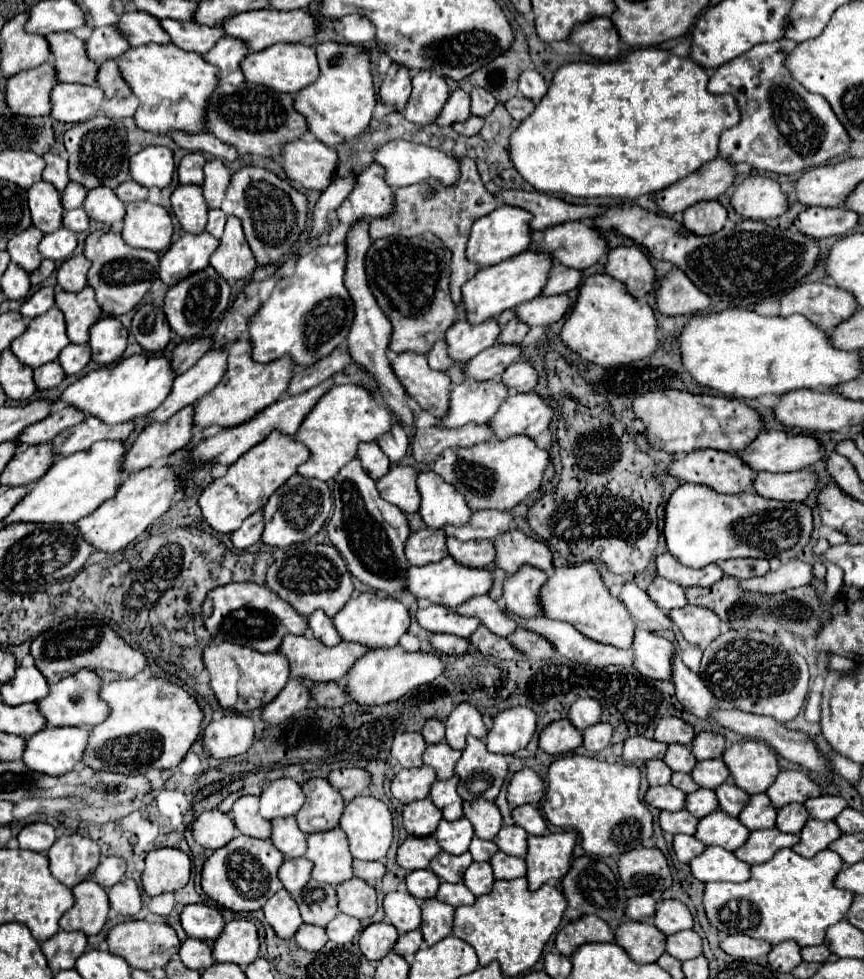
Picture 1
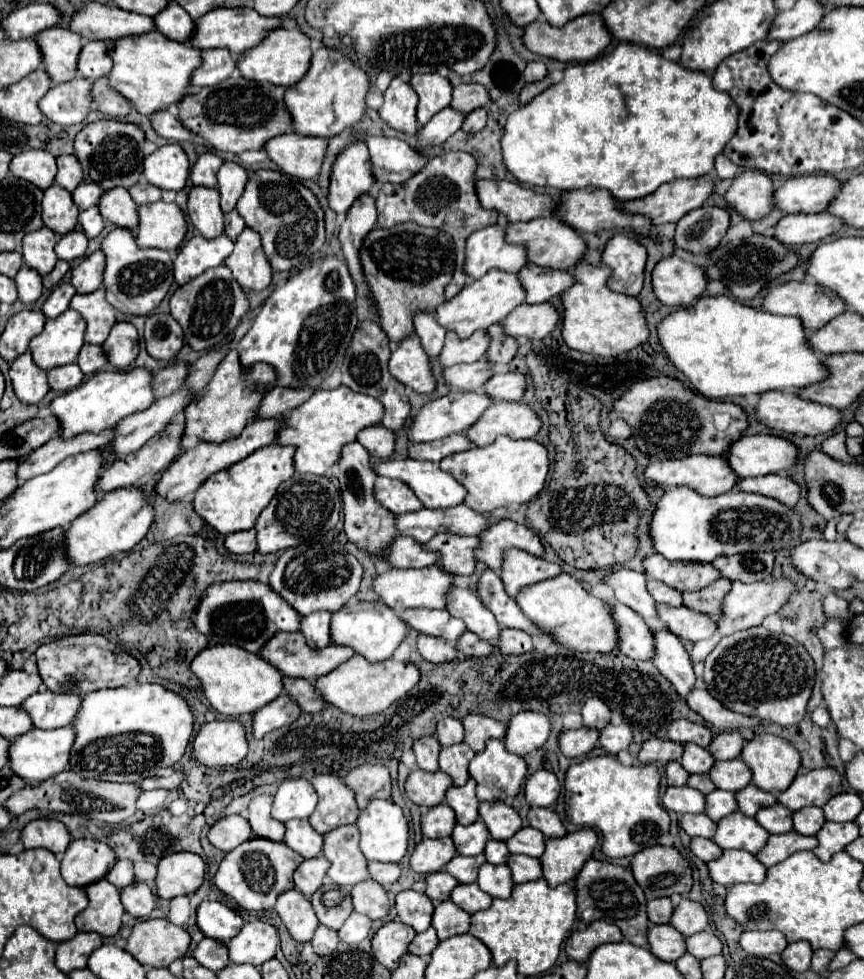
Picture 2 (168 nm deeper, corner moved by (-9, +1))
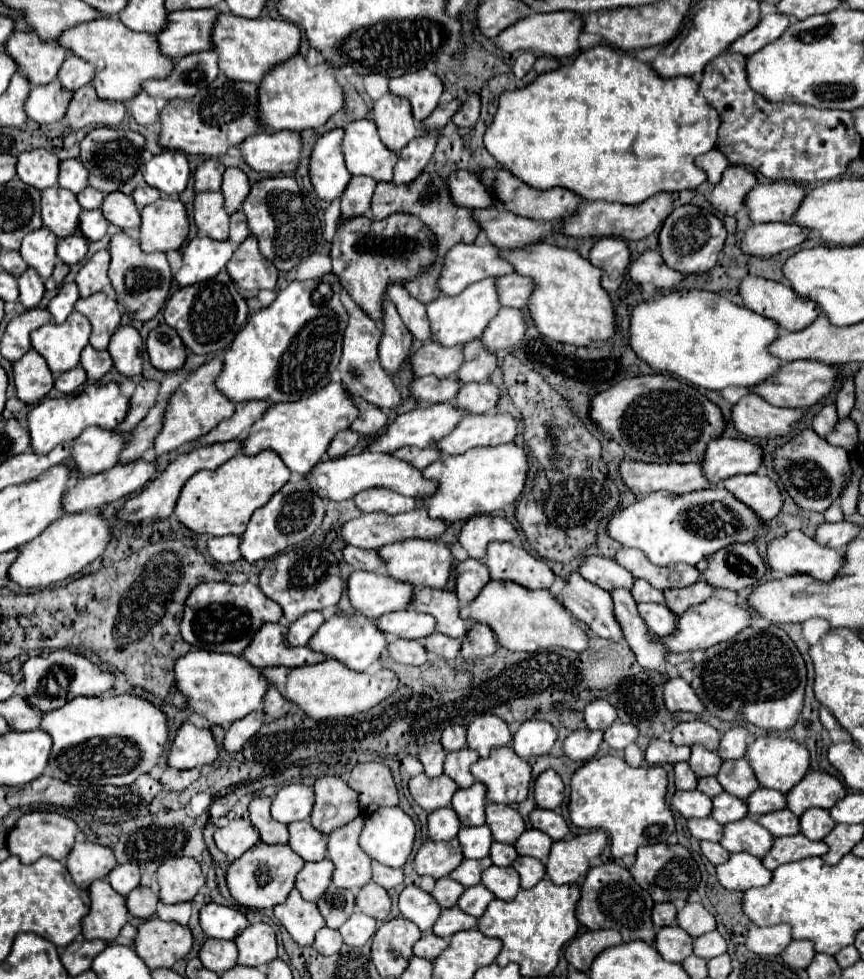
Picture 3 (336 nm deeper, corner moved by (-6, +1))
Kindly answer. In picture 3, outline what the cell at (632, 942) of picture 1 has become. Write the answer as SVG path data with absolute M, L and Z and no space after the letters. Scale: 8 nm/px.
M669 925L669 927L659 929L655 947L665 961L681 963L683 959L687 959L693 953L693 939L681 927Z

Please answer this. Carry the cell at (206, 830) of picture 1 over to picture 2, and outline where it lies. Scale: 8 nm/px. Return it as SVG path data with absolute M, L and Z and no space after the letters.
M242 815L222 817L208 831L208 841L226 853L238 847L242 841L248 841L250 837L252 837L250 823Z

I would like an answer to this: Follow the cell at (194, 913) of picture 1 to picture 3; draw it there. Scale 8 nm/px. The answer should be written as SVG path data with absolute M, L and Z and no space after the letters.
M217 903L205 905L199 913L199 919L205 935L215 939L235 939L249 925L247 917L241 911Z

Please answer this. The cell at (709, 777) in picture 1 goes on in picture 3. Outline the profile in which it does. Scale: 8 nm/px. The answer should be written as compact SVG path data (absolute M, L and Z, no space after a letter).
M745 759L725 761L721 765L717 779L727 793L731 793L743 801L751 795L751 791L759 789L759 781L757 781L751 765Z

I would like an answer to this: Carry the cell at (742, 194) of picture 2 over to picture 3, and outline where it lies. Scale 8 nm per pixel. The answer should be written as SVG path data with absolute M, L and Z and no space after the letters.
M729 165L721 181L713 187L709 195L709 203L725 215L735 215L743 207L745 195L755 185L757 185L757 179L749 169L741 165Z

